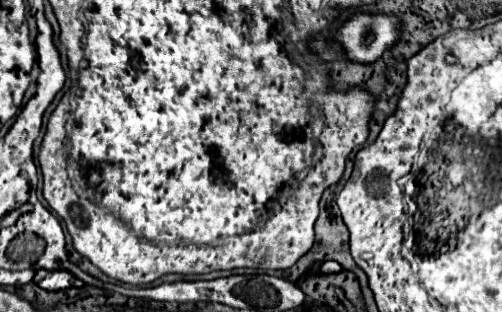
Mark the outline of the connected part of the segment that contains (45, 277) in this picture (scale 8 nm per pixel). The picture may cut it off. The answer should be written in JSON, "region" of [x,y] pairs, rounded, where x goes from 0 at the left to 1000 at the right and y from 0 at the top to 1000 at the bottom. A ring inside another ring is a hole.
{"region":[[[72,865],[68,904],[88,929],[127,929],[127,923],[143,923],[143,917],[163,917],[163,904],[151,885],[143,885],[139,872],[127,872],[127,865],[116,865],[116,872]]]}

